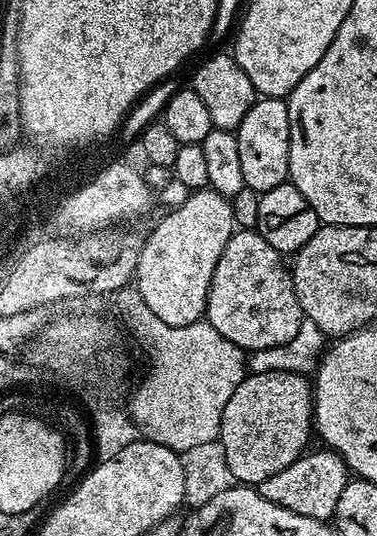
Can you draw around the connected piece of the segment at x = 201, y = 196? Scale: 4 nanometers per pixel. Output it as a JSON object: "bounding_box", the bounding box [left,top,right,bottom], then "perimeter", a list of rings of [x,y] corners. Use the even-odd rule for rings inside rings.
{"bounding_box":[132,188,236,326],"perimeter":[[[203,188],[187,193],[185,197],[182,206],[168,211],[155,224],[154,231],[147,236],[142,250],[140,246],[137,251],[136,261],[132,266],[132,278],[144,298],[144,304],[152,310],[157,319],[172,326],[192,324],[203,317],[206,310],[206,293],[210,287],[216,260],[220,258],[224,244],[228,244],[236,229],[234,210],[230,207],[233,205],[220,197],[215,190]]]}

